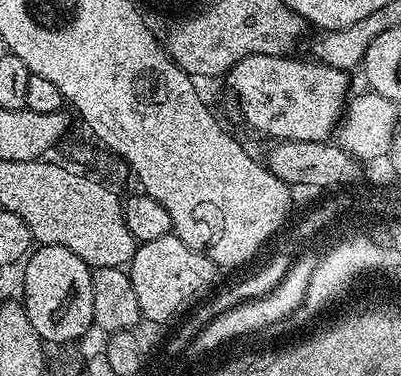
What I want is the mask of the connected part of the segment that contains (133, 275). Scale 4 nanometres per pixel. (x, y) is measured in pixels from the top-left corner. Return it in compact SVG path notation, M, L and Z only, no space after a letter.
M171 235L164 239L141 242L130 260L128 272L136 291L136 300L140 303L140 311L148 322L170 321L186 304L189 306L209 294L215 288L214 280L220 274L220 269L204 253L198 253L188 247L188 243Z

